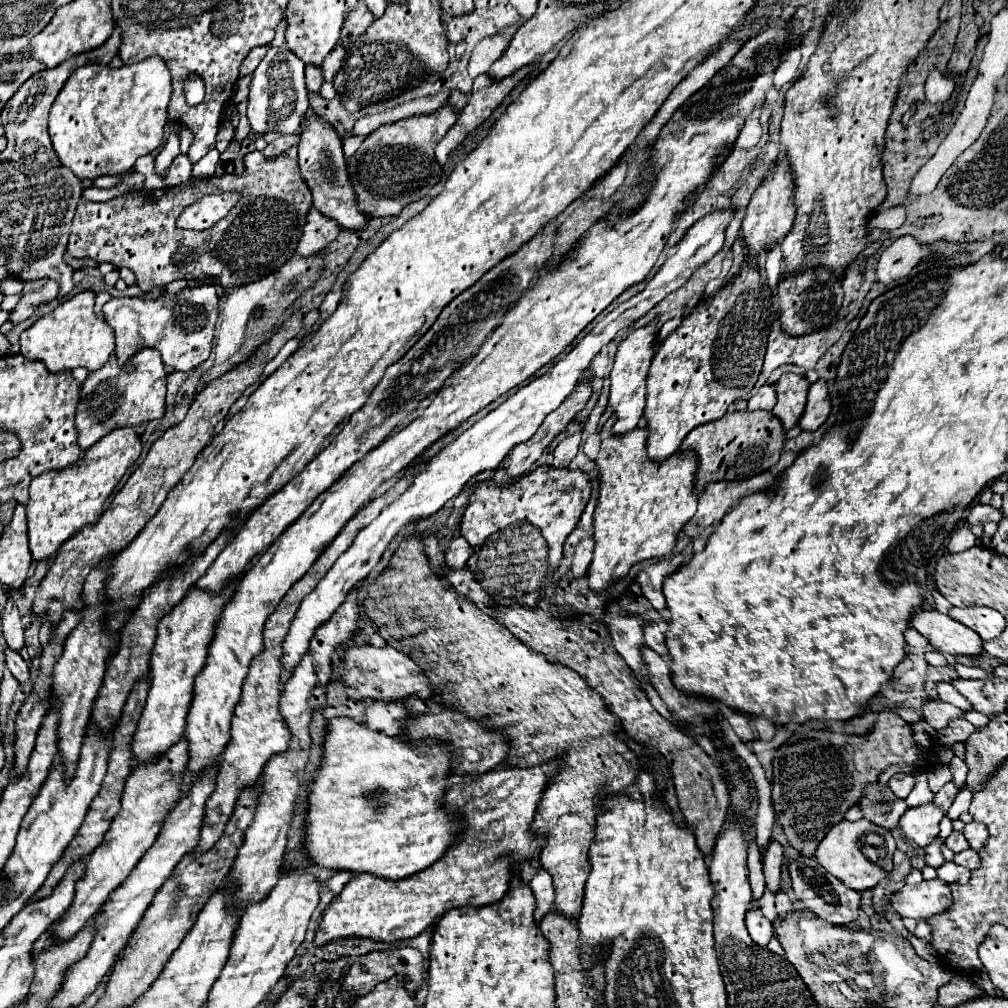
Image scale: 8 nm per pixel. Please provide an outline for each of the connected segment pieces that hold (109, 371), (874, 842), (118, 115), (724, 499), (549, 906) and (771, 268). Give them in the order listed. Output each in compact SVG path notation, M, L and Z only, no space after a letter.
M141 349L123 367L111 357L107 365L89 373L81 387L81 401L75 417L81 449L89 449L115 427L131 427L161 419L165 413L165 377L161 355L155 349Z
M843 819L829 829L827 837L823 837L823 841L815 851L815 857L831 875L841 879L847 887L863 891L875 887L881 879L885 879L887 873L891 873L893 853L895 853L895 839L889 829L883 829L867 819L853 823Z
M147 57L135 65L113 69L109 65L83 65L63 85L49 113L49 135L59 161L79 179L113 175L133 169L141 155L149 155L161 145L171 99L171 75L161 57Z
M761 473L743 481L719 481L707 485L705 491L699 495L697 513L691 517L691 521L687 521L681 533L687 537L697 537L705 527L719 523L723 515L739 503L741 497L769 489L773 487L773 481L775 475Z
M531 861L531 865L537 867L537 873L533 875L529 887L531 887L535 901L537 901L537 909L535 909L533 917L535 917L535 923L539 923L549 911L553 911L555 889L553 889L553 883L551 883L551 875L547 871L543 871L537 861Z
M777 245L765 257L765 277L767 277L767 285L771 287L771 291L775 291L781 279L781 247Z

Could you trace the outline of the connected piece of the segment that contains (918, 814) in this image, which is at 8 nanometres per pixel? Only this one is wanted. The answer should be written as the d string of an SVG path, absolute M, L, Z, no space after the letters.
M933 803L911 807L901 817L899 827L907 839L913 839L917 843L917 847L925 847L933 837L939 835L939 821L943 815L945 813Z

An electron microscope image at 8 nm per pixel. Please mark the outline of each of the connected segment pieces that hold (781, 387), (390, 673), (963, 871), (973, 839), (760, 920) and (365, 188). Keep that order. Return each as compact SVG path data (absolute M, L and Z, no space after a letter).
M785 373L775 383L777 405L773 407L773 415L781 419L785 429L795 427L795 423L799 421L807 401L807 389L809 389L809 381L795 373Z
M355 645L345 651L345 667L341 671L345 679L347 695L353 699L385 699L385 701L401 701L411 693L421 699L431 697L429 677L419 669L419 665L407 657L405 653L393 649L391 645L373 647L373 645Z
M943 863L937 869L937 877L945 883L967 883L971 877L971 871L963 865L957 865L957 863Z
M977 821L967 823L965 829L963 829L963 833L965 833L971 849L975 849L975 851L981 851L985 847L985 843L987 843L987 837L989 837L987 827L983 823L977 823Z
M758 905L753 906L747 913L747 931L751 939L761 947L765 947L773 937L773 925L763 917Z
M449 105L427 113L413 115L389 125L381 125L365 137L353 157L347 157L349 181L357 193L359 209L369 217L395 217L403 207L427 195L429 187L439 183L441 167L435 161L433 149L457 121Z

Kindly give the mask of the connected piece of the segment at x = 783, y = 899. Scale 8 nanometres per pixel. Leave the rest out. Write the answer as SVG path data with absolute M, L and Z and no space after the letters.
M780 890L776 892L776 909L777 913L779 913L779 917L781 919L785 919L785 917L789 917L791 913L793 913L793 903L789 900L787 894Z

